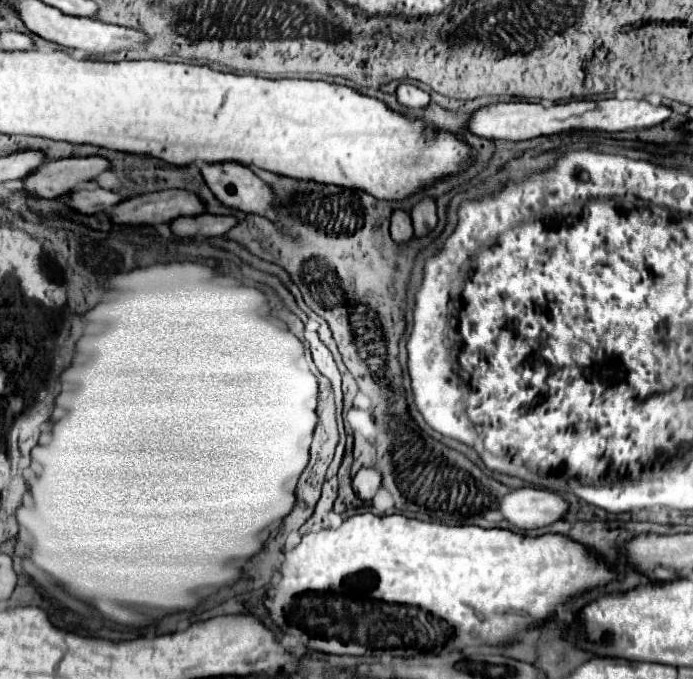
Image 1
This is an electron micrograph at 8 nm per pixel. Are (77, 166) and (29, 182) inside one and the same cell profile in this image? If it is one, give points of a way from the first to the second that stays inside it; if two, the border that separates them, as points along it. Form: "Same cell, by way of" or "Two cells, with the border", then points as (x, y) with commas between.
Same cell, by way of (53, 178)

